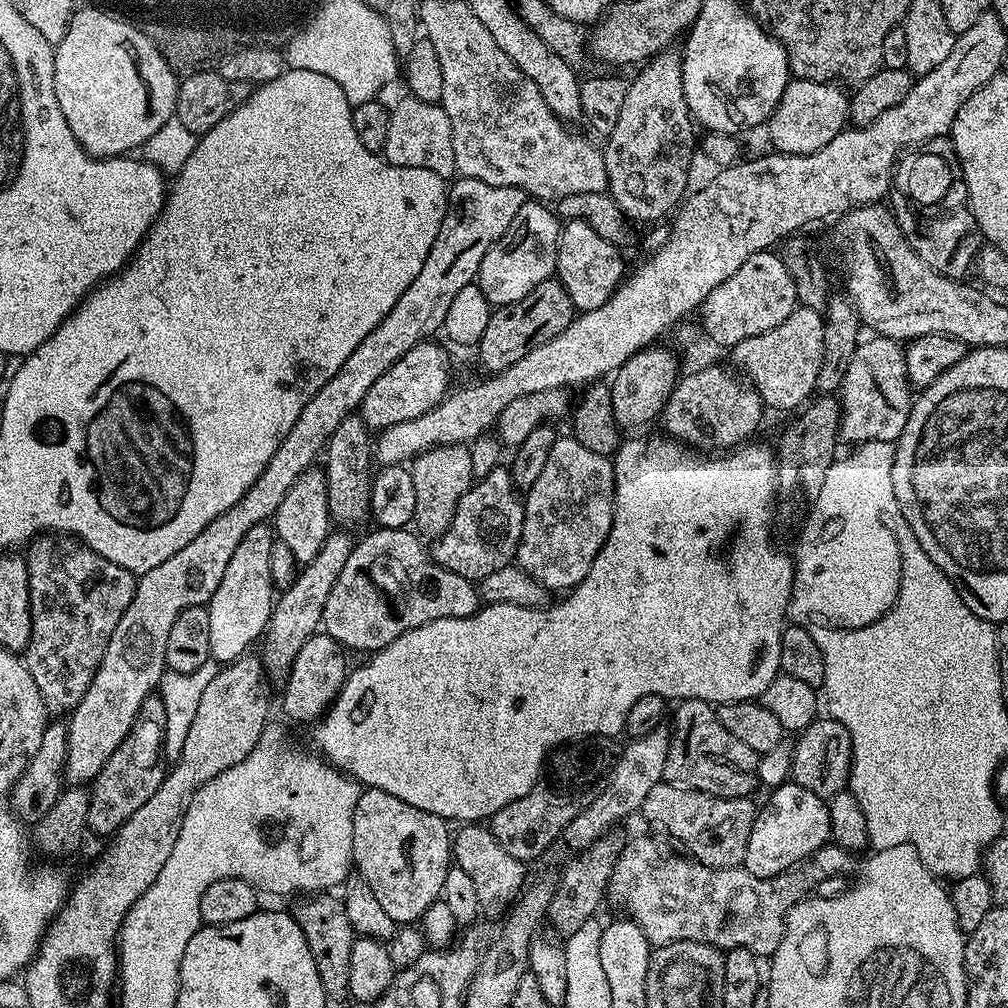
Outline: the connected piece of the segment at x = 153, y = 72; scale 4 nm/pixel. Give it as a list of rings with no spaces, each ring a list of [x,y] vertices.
[[[99,8],[82,9],[68,23],[66,38],[54,48],[54,94],[62,106],[66,126],[78,138],[84,151],[97,158],[120,158],[131,148],[139,149],[176,110],[178,77],[163,60],[162,54],[152,52],[139,29],[132,25],[108,20]]]

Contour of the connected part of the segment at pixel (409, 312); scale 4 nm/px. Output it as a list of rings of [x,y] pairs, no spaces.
[[[469,176],[457,179],[456,182],[456,185],[453,183],[448,189],[448,209],[442,218],[442,226],[438,226],[438,238],[434,238],[434,246],[430,246],[430,254],[426,254],[426,262],[422,262],[422,270],[418,270],[418,278],[414,278],[414,282],[406,286],[402,298],[394,302],[394,310],[390,310],[390,314],[386,314],[386,318],[382,318],[382,322],[378,322],[378,326],[374,326],[374,330],[370,330],[370,334],[366,334],[366,338],[358,342],[354,354],[350,354],[350,358],[342,362],[338,374],[334,374],[334,378],[330,378],[330,382],[326,382],[326,386],[322,386],[322,390],[318,390],[318,394],[314,394],[314,398],[310,398],[310,402],[302,406],[298,422],[294,422],[290,434],[286,434],[280,441],[274,458],[270,458],[270,462],[252,483],[250,490],[246,490],[246,494],[237,504],[230,506],[228,512],[214,518],[214,522],[210,522],[210,526],[206,526],[206,530],[202,530],[198,538],[182,546],[178,554],[166,558],[162,566],[154,566],[154,570],[143,573],[137,579],[134,598],[112,632],[100,668],[94,674],[82,702],[78,702],[76,709],[70,713],[70,719],[66,724],[68,753],[64,755],[62,776],[69,785],[91,785],[102,770],[102,766],[110,762],[110,754],[118,750],[122,738],[130,734],[134,722],[140,715],[140,709],[144,706],[144,700],[157,691],[166,671],[164,663],[166,642],[170,638],[170,626],[174,626],[174,618],[178,618],[183,608],[199,604],[207,605],[214,590],[218,590],[218,582],[222,582],[222,574],[226,574],[226,565],[230,562],[230,558],[234,558],[234,550],[238,550],[238,542],[246,538],[250,529],[261,527],[275,517],[278,506],[282,506],[282,498],[286,498],[286,490],[294,486],[298,474],[302,474],[317,463],[322,450],[328,446],[328,439],[332,437],[334,430],[338,430],[338,422],[342,422],[359,409],[360,403],[366,398],[366,390],[370,390],[370,386],[374,386],[374,382],[378,382],[378,378],[382,378],[382,374],[386,374],[386,370],[390,370],[394,362],[402,359],[406,350],[410,350],[415,344],[425,343],[429,338],[435,337],[432,335],[436,331],[439,333],[443,329],[453,299],[461,293],[464,286],[475,281],[482,258],[486,258],[490,246],[494,246],[494,242],[498,242],[498,238],[502,238],[506,230],[510,230],[510,222],[514,222],[518,210],[522,210],[522,206],[526,203],[526,194],[521,188],[490,186],[490,182],[482,182]]]

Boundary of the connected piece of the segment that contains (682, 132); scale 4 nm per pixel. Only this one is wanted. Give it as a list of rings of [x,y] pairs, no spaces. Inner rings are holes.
[[[669,46],[639,69],[641,72],[628,84],[626,102],[622,102],[622,114],[618,114],[618,126],[614,126],[614,130],[606,138],[605,144],[608,145],[603,145],[602,148],[608,175],[607,191],[633,222],[662,219],[668,211],[671,213],[685,199],[689,191],[688,171],[692,168],[692,151],[695,148],[697,151],[698,148],[698,136],[696,140],[695,134],[692,133],[694,121],[684,97],[683,65],[681,49]]]

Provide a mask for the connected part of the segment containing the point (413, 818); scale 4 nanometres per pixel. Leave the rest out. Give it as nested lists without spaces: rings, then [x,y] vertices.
[[[365,787],[361,791],[352,811],[350,839],[352,841],[352,863],[359,879],[366,881],[370,890],[378,897],[378,903],[386,909],[386,914],[394,918],[397,925],[408,926],[419,921],[431,904],[441,899],[448,869],[453,867],[453,837],[448,836],[449,821],[441,816],[430,814],[426,810],[418,810],[418,806],[410,806],[410,802],[402,802],[402,798],[394,798],[394,794],[386,794],[386,790]]]

